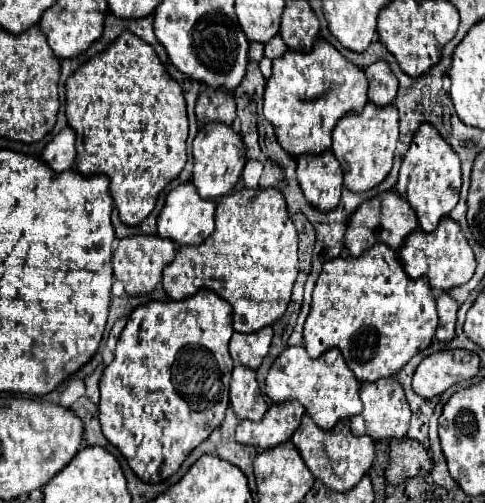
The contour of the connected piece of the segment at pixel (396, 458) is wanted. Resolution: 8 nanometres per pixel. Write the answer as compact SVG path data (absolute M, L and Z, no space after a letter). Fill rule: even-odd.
M410 438L390 440L390 462L386 468L386 480L390 484L402 484L410 476L424 476L432 466L434 462L420 442Z

